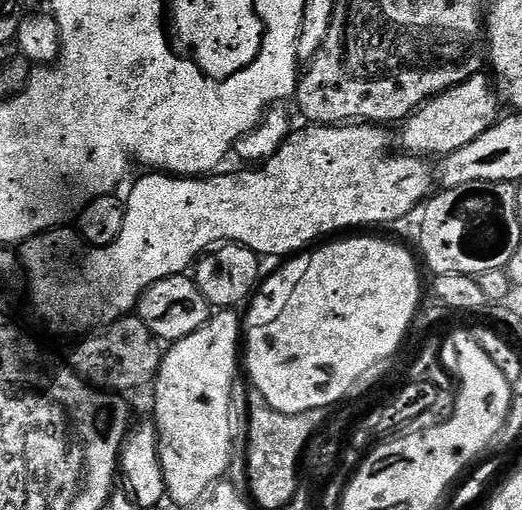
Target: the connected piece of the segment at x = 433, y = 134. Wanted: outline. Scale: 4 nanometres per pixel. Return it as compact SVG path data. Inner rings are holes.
M484 74L472 76L465 84L454 86L450 90L438 94L434 99L421 104L407 120L399 125L400 144L404 147L401 149L407 155L419 156L421 158L433 158L432 156L443 158L454 150L462 150L462 146L466 146L470 142L474 142L474 138L486 134L486 130L496 123L498 119L496 104L498 105L498 96L494 91L493 81Z

